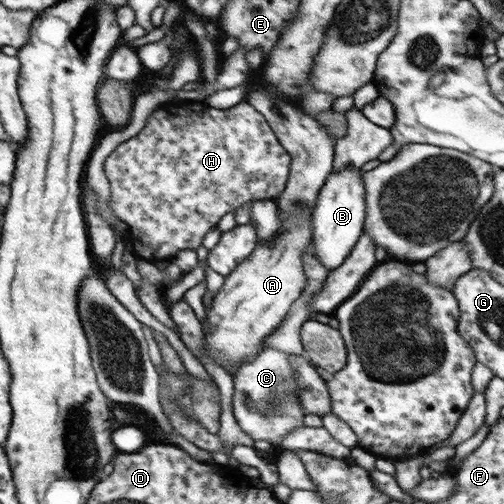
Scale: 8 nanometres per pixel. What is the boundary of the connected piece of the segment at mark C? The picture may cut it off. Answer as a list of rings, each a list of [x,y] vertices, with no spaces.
[[[261,350],[258,356],[243,364],[233,378],[232,414],[243,431],[254,440],[277,444],[296,427],[304,425],[306,411],[302,409],[298,381],[290,364],[290,355],[278,350]]]

